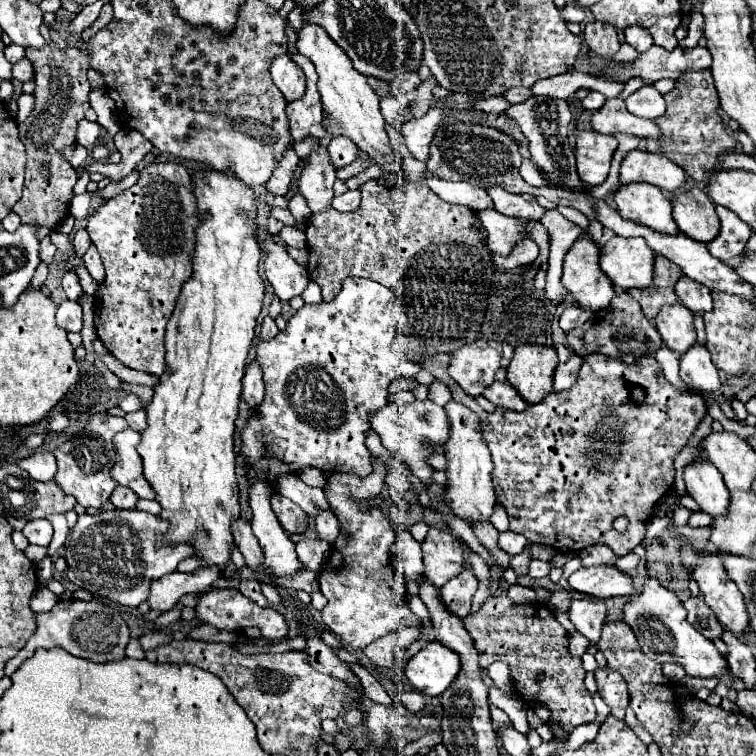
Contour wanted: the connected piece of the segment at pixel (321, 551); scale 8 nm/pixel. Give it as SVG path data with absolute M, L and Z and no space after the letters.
M308 537L296 545L296 553L308 571L320 571L326 561L326 553L330 553L330 545L318 537Z

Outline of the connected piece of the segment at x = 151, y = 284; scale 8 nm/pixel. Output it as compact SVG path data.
M154 163L154 165L148 165L140 171L140 177L136 181L136 185L132 185L130 189L126 189L122 195L110 199L110 201L104 201L100 207L96 207L96 211L88 217L88 225L86 225L86 231L92 239L92 243L98 247L100 251L100 257L104 261L104 269L106 269L106 279L100 283L98 291L94 293L94 325L96 325L96 333L98 333L98 339L106 345L106 349L118 359L122 361L126 367L130 369L138 369L138 371L148 371L152 375L162 375L168 371L168 365L166 365L166 347L164 347L164 333L166 333L166 325L168 325L168 319L172 317L172 311L176 307L176 301L180 297L180 291L182 291L182 285L192 277L192 255L194 255L194 247L196 247L196 225L200 225L200 215L198 215L198 203L196 203L196 195L194 195L194 183L192 183L192 177L188 173L188 169L184 165L178 165L178 163Z

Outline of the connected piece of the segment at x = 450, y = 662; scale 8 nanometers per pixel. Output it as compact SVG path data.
M438 641L416 653L406 665L408 681L430 697L440 697L460 671L460 657Z

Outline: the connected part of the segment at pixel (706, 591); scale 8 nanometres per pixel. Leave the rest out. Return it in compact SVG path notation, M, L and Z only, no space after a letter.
M682 545L682 563L692 571L692 577L698 581L700 591L702 591L702 599L704 603L716 613L718 621L732 633L736 635L746 635L750 619L748 619L748 609L746 609L746 601L742 597L742 593L738 591L736 583L728 577L722 559L720 557L708 557L708 555L696 555L692 545Z

